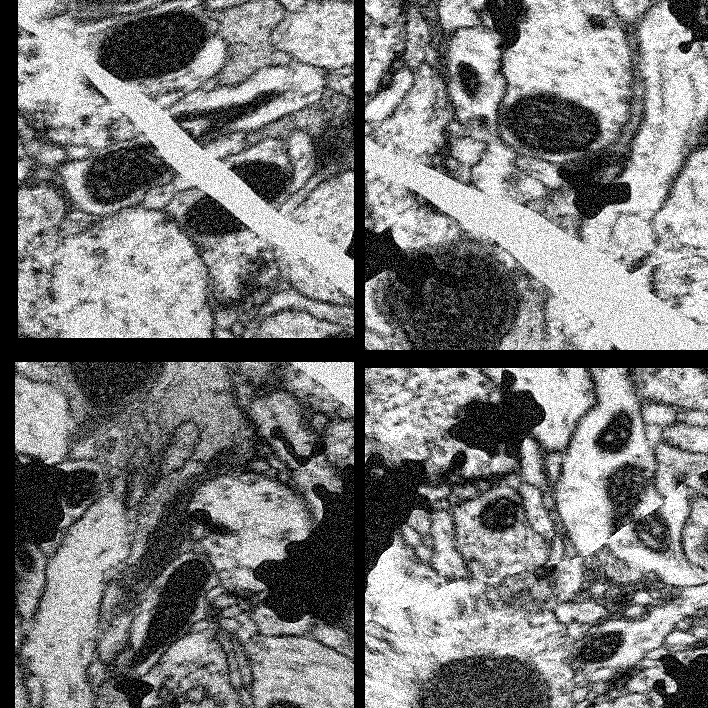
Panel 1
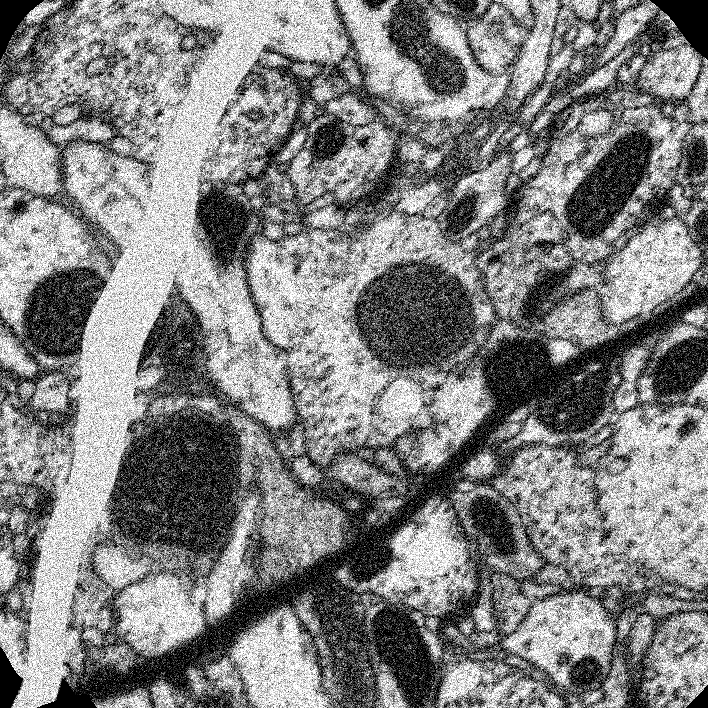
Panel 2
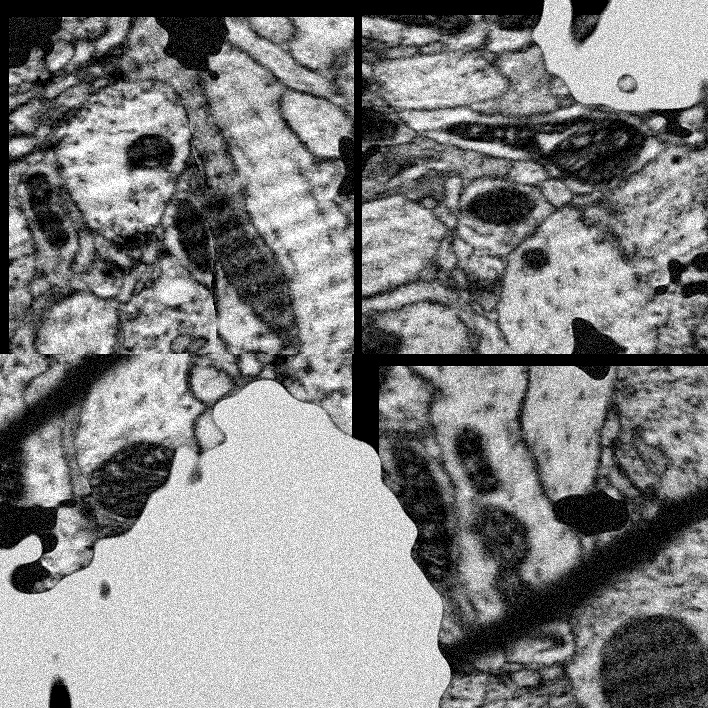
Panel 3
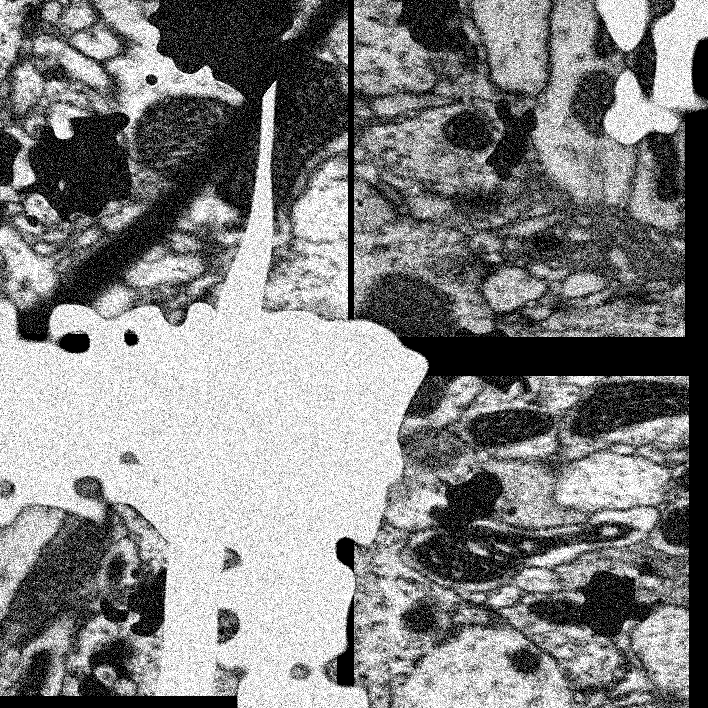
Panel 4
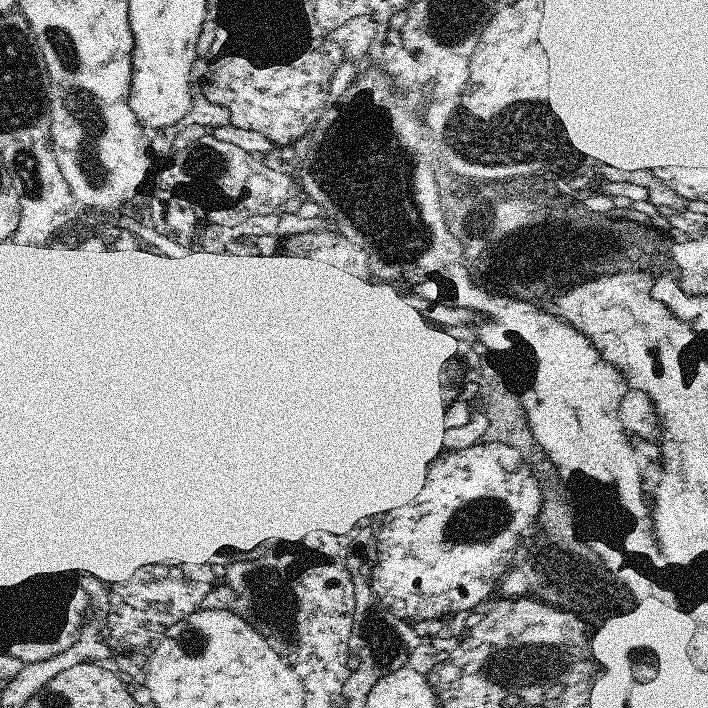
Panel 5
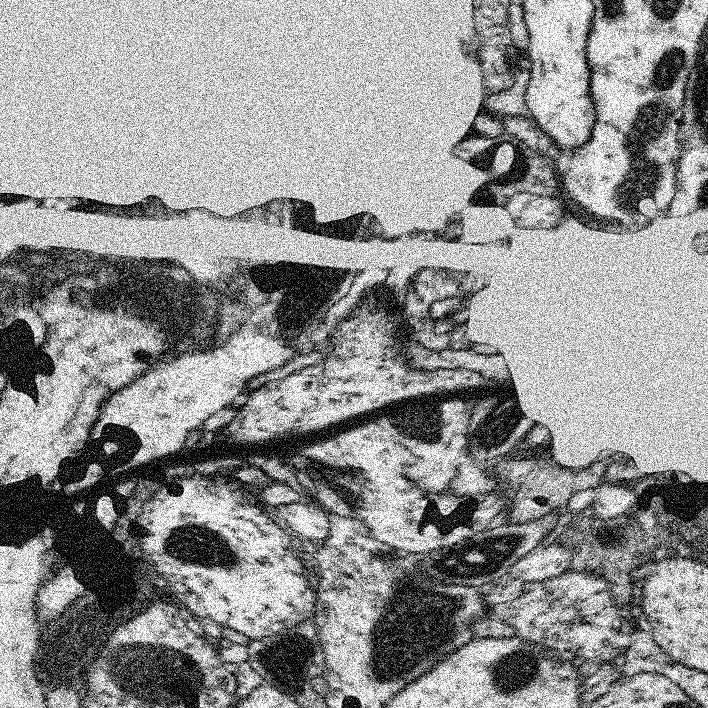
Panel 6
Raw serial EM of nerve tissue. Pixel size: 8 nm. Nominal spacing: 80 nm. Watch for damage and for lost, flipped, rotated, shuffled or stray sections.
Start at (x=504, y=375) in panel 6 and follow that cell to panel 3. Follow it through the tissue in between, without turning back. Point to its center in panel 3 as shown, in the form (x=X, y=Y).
(x=551, y=642)

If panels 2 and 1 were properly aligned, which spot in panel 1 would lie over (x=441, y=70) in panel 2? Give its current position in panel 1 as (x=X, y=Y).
(x=650, y=523)

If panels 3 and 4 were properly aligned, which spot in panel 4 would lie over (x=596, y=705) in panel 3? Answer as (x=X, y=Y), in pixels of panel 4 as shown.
(x=462, y=387)

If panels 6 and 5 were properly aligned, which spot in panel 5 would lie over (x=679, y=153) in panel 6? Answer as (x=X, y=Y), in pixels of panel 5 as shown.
(x=51, y=130)

